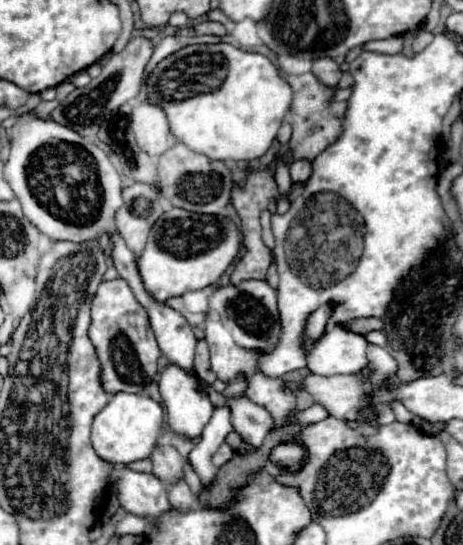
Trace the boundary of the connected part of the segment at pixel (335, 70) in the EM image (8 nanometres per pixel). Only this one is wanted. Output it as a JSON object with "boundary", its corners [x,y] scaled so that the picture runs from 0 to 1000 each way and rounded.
{"boundary":[[[708,103],[678,110],[674,136],[678,136],[695,154],[704,154],[704,158],[713,158],[713,161],[726,161],[730,147],[734,147],[734,139],[739,139],[730,117],[726,117],[717,106],[708,106]]]}

